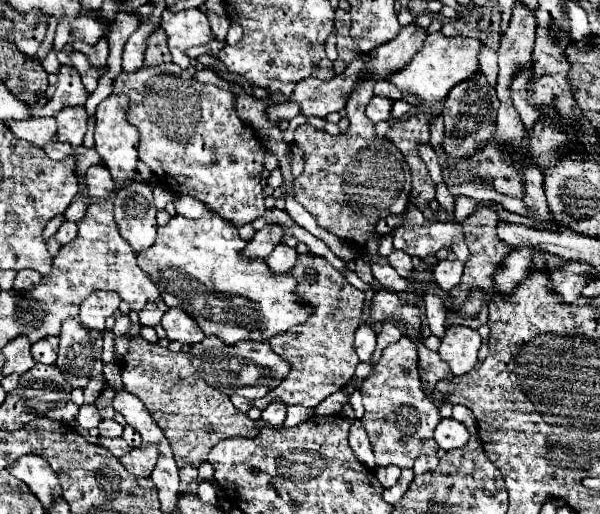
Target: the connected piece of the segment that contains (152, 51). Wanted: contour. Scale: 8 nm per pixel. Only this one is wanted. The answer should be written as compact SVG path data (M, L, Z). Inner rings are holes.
M159 28L147 38L147 50L145 50L143 66L159 66L163 62L171 62L171 54L167 50L167 36Z

